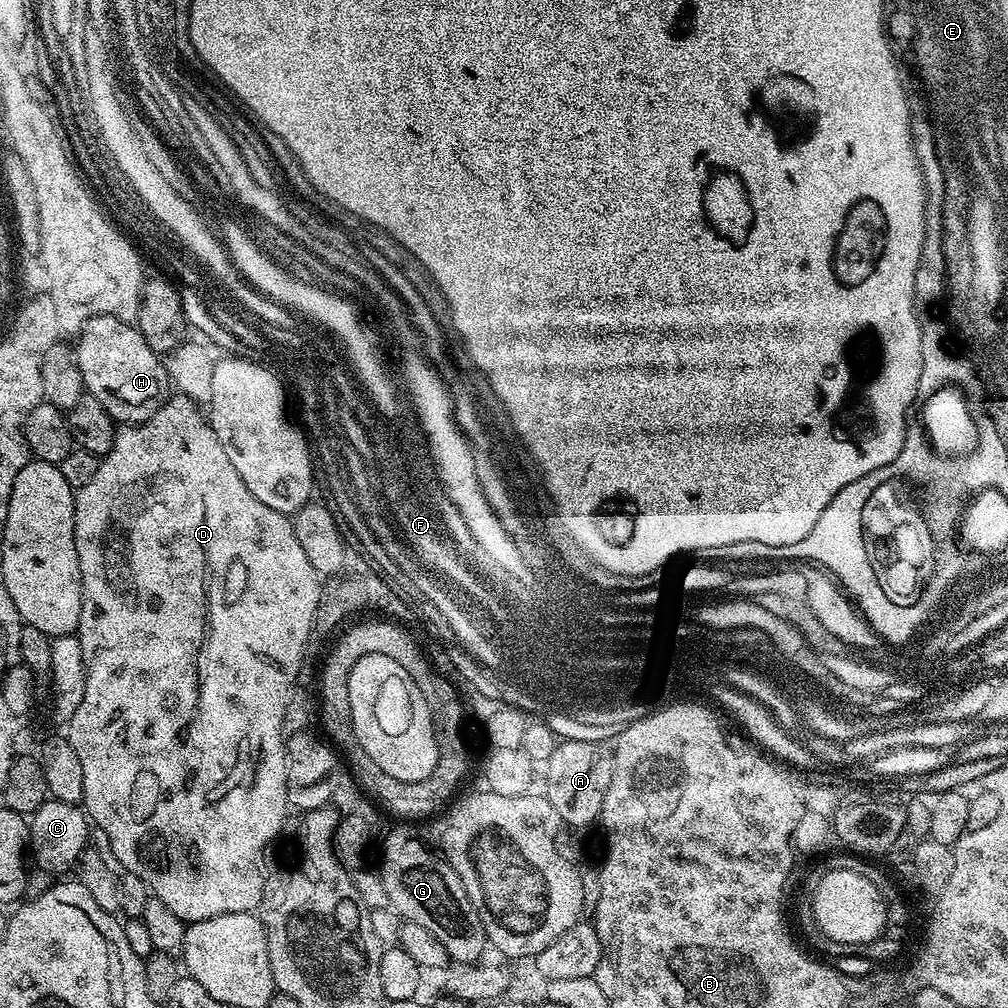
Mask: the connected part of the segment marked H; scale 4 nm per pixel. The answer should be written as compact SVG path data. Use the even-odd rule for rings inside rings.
M96 316L80 329L78 339L80 341L75 341L74 347L78 358L78 368L82 370L84 391L91 399L99 402L110 413L113 420L124 426L144 424L169 399L170 381L161 353L145 347L141 335L130 328L128 321L119 320L116 316Z

